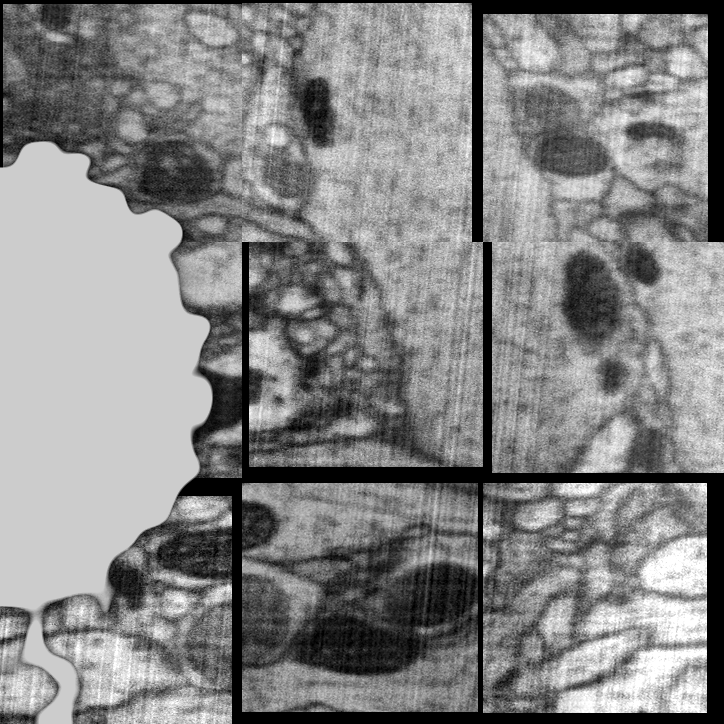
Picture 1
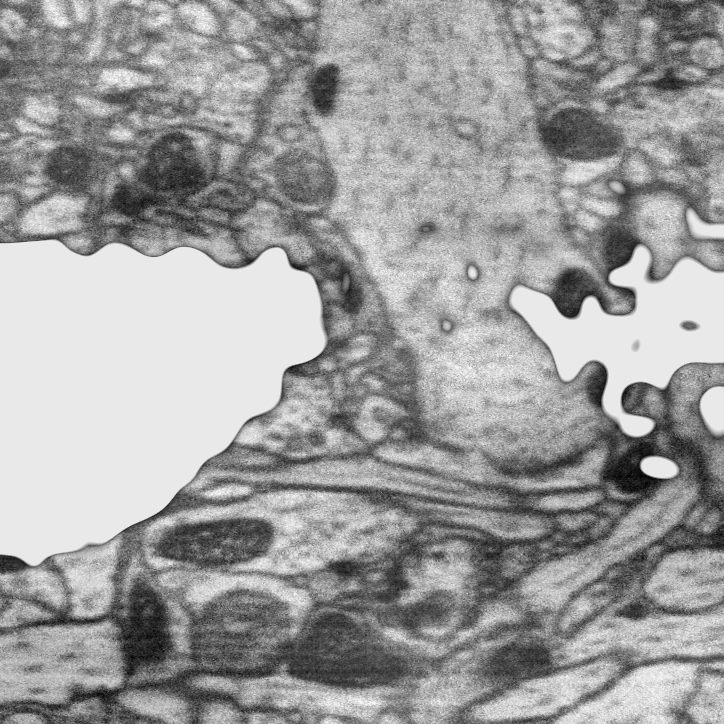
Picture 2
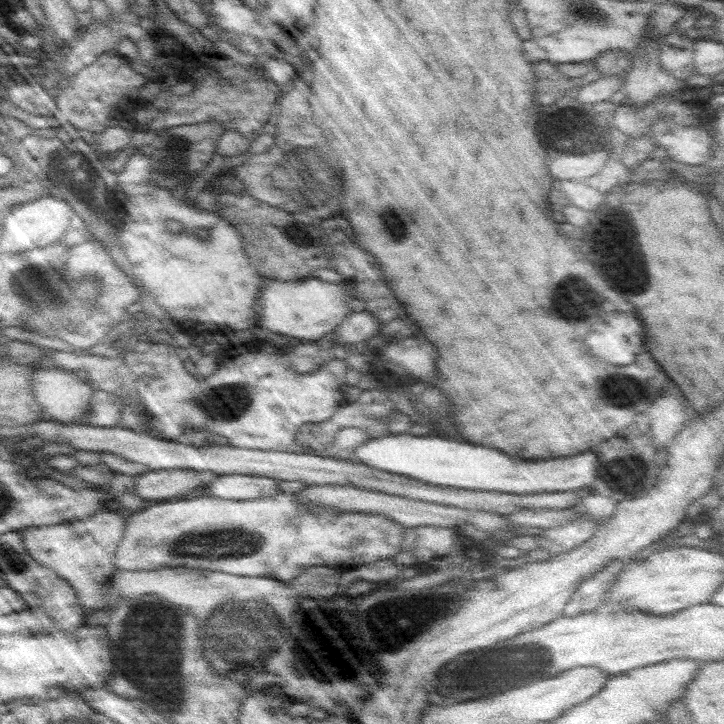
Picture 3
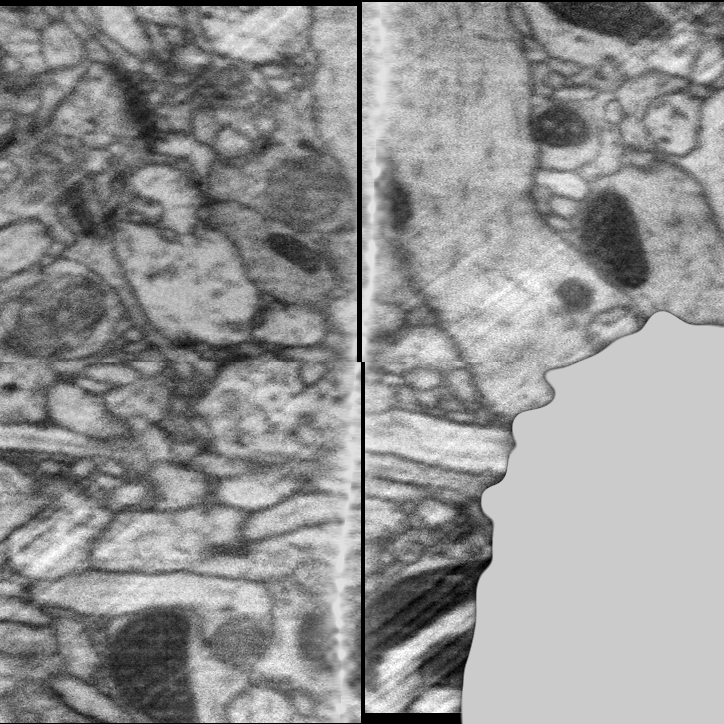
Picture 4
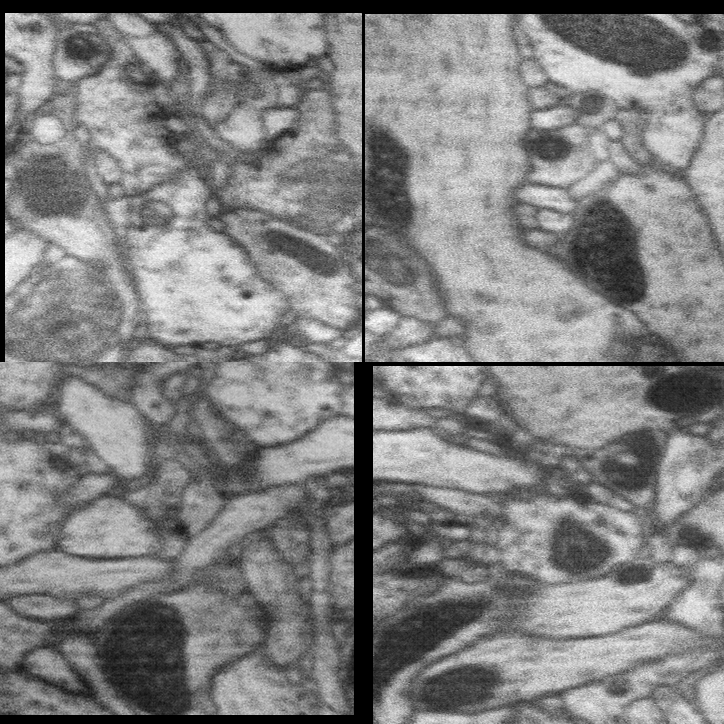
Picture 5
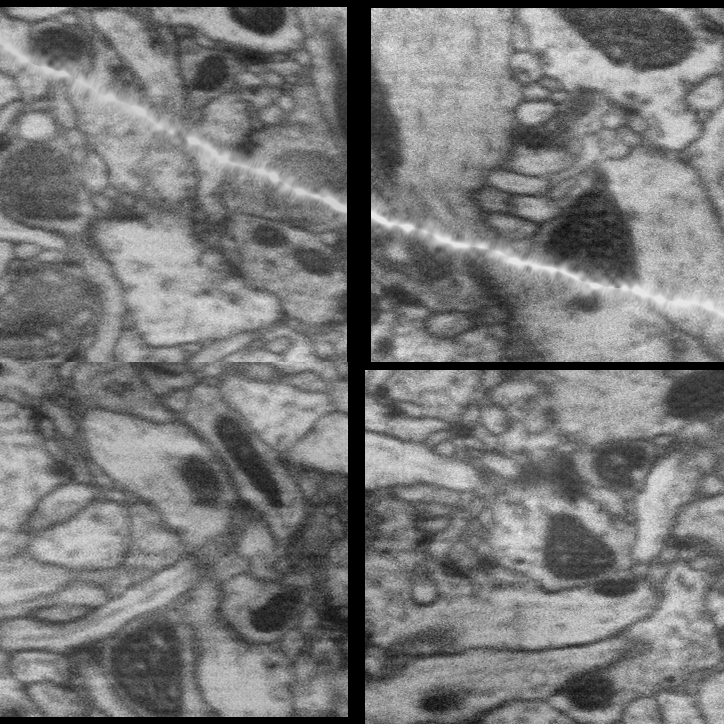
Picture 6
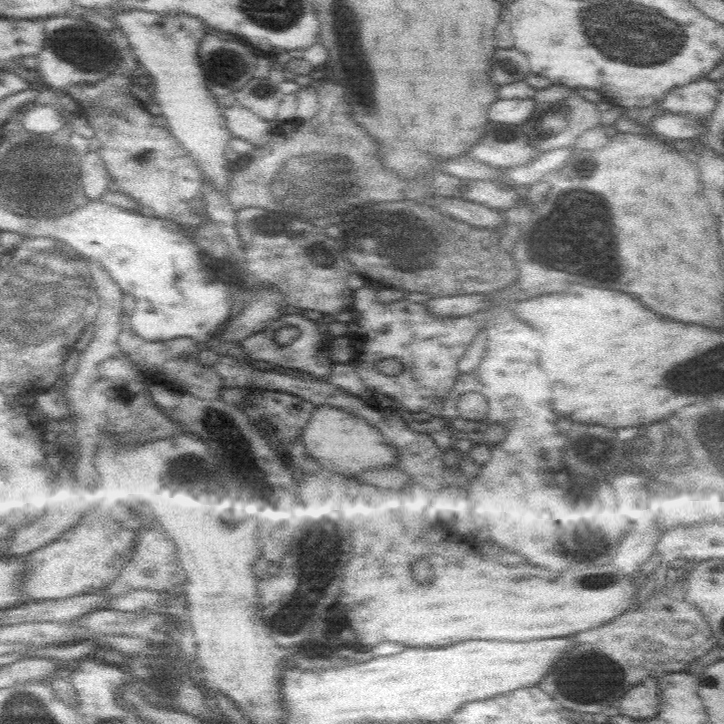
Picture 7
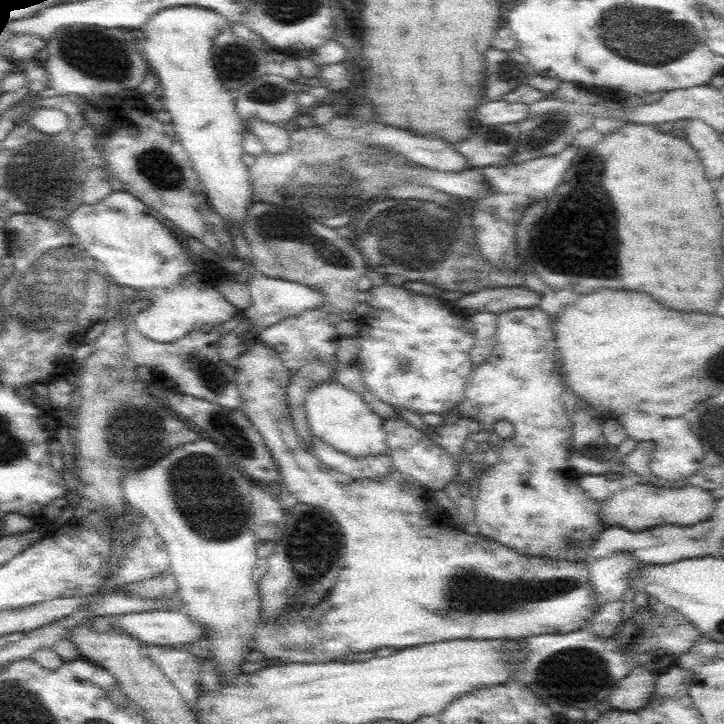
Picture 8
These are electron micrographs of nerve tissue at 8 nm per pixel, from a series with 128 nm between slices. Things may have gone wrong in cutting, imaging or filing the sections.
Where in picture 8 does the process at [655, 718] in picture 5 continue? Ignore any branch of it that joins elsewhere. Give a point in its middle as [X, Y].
[632, 694]

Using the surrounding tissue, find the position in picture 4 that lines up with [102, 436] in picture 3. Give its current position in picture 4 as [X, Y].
[100, 441]

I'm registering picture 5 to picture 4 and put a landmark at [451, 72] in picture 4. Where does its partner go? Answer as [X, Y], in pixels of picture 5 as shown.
[454, 91]

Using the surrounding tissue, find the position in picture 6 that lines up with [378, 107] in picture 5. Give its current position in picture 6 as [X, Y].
[377, 98]

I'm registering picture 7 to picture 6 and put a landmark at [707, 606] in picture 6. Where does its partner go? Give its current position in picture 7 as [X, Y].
[706, 596]

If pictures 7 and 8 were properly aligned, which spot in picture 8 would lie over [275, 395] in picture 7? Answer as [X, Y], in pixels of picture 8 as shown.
[283, 395]

